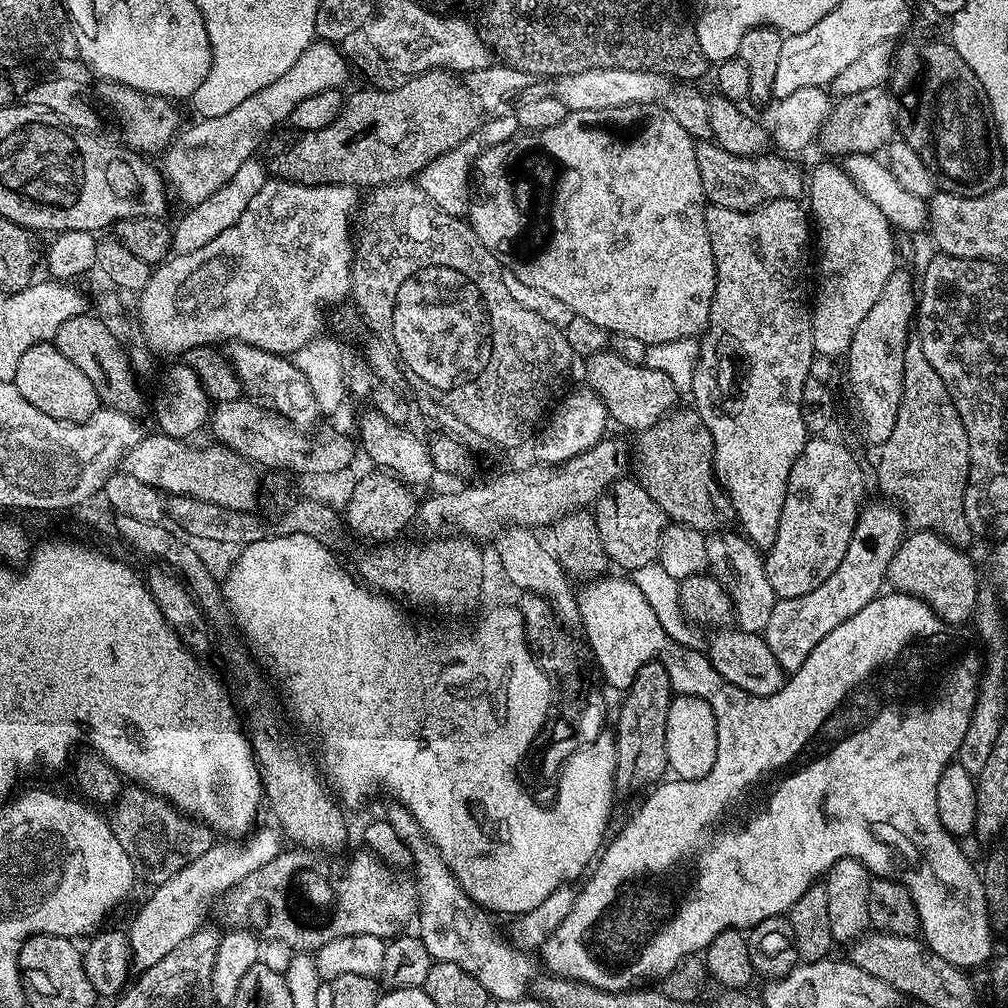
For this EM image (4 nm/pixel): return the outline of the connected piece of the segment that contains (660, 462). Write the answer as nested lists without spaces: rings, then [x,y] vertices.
[[[681,407],[673,410],[652,428],[639,433],[636,444],[636,468],[640,471],[638,482],[658,502],[669,521],[685,524],[695,532],[703,534],[716,534],[721,531],[723,524],[732,524],[736,518],[736,511],[732,509],[730,498],[716,481],[714,468],[714,438],[710,438],[710,430],[702,422],[700,415],[691,407]]]

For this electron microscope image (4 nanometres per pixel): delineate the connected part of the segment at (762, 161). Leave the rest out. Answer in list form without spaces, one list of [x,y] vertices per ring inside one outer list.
[[[702,140],[696,145],[696,157],[698,158],[698,174],[702,174],[702,190],[705,201],[709,205],[717,204],[730,210],[749,212],[768,203],[769,200],[800,200],[806,192],[806,176],[800,173],[796,164],[791,164],[791,159],[783,155],[761,154],[755,158],[751,156],[735,156],[726,150],[722,150],[712,140]]]

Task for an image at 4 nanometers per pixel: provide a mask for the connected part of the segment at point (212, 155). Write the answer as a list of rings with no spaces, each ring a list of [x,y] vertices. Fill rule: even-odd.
[[[313,42],[294,62],[294,66],[266,86],[258,94],[246,98],[230,114],[222,114],[218,118],[197,119],[183,129],[176,139],[168,145],[163,153],[162,171],[164,179],[171,191],[187,206],[195,206],[206,202],[215,192],[222,190],[238,174],[246,161],[257,155],[260,143],[268,136],[268,131],[275,124],[280,124],[291,117],[294,106],[302,102],[302,98],[310,98],[314,94],[322,94],[322,90],[331,88],[343,89],[348,80],[349,61],[345,53],[335,44]]]

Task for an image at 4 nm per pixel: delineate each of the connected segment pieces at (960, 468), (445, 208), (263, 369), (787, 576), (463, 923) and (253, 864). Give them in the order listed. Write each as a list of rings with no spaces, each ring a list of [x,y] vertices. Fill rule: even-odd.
[[[909,337],[903,352],[903,390],[899,399],[898,414],[889,438],[879,447],[876,480],[887,501],[897,504],[905,523],[913,531],[938,533],[956,548],[969,549],[974,542],[969,523],[965,518],[965,490],[969,478],[969,440],[962,426],[961,416],[946,390],[938,372],[930,366],[922,351],[919,337]]]
[[[496,114],[485,119],[480,129],[470,134],[470,138],[466,138],[466,142],[458,142],[454,150],[446,150],[446,154],[434,158],[421,170],[418,187],[440,207],[442,212],[451,216],[467,217],[468,207],[472,205],[474,199],[474,169],[480,155],[488,148],[512,140],[520,131],[520,123],[514,114]]]
[[[229,343],[226,348],[226,359],[232,365],[237,380],[245,397],[259,402],[265,409],[291,422],[297,429],[304,430],[307,424],[321,419],[322,413],[311,393],[310,386],[287,355],[278,352],[267,352],[249,344]],[[228,351],[228,352],[227,352]]]
[[[828,438],[809,439],[802,454],[798,454],[786,486],[778,538],[774,538],[774,546],[767,548],[764,556],[766,578],[782,600],[810,594],[838,570],[866,500],[864,472],[855,454],[836,440],[824,439]]]
[[[395,802],[389,805],[382,812],[382,819],[394,826],[394,834],[406,842],[409,861],[414,868],[416,864],[414,883],[418,893],[418,935],[426,950],[430,950],[433,961],[457,963],[485,987],[493,1001],[521,999],[529,991],[534,979],[532,960],[528,957],[531,955],[505,937],[504,941],[492,929],[492,924],[488,921],[489,913],[464,892],[464,888],[449,870],[448,863],[425,836],[422,826],[418,826],[414,814]]]
[[[264,828],[261,832],[253,831],[243,842],[213,843],[212,848],[202,854],[202,858],[194,858],[194,862],[178,870],[174,878],[151,889],[152,897],[141,906],[140,913],[132,920],[132,925],[126,928],[128,945],[134,950],[137,965],[140,963],[141,966],[149,966],[158,963],[178,942],[201,931],[203,924],[200,923],[203,922],[204,915],[207,912],[209,915],[210,909],[223,892],[242,882],[242,878],[256,874],[259,868],[266,867],[279,854],[281,837],[269,828]]]

